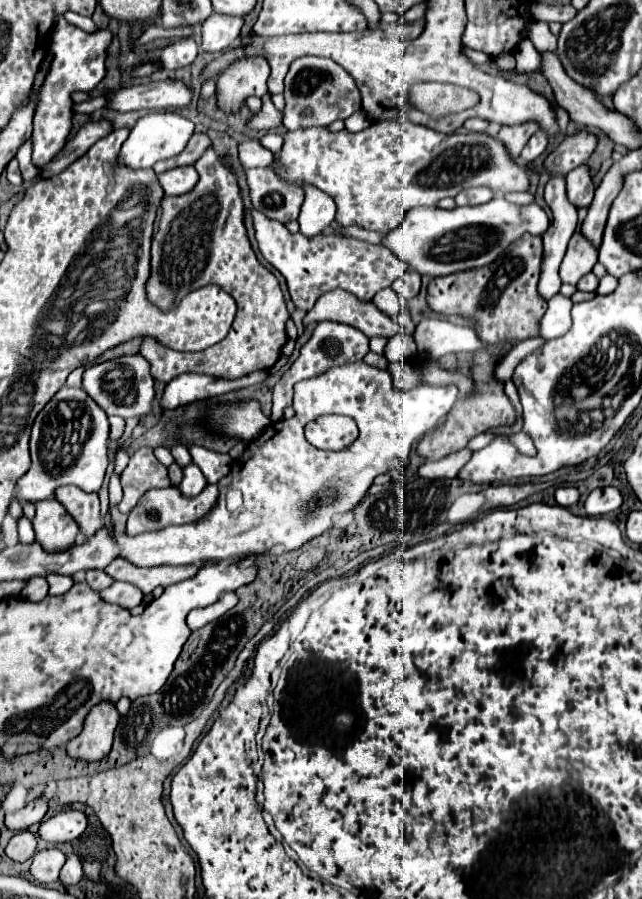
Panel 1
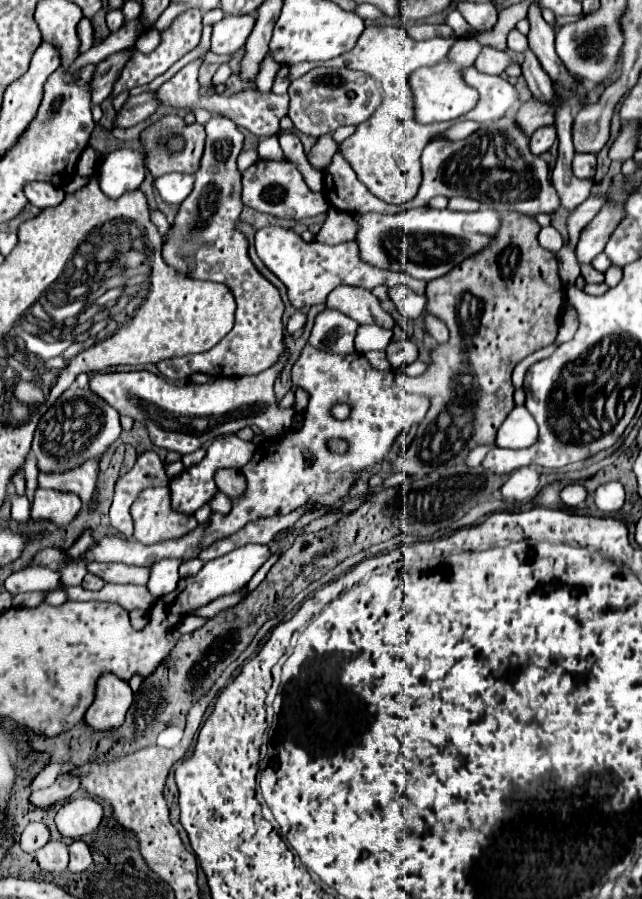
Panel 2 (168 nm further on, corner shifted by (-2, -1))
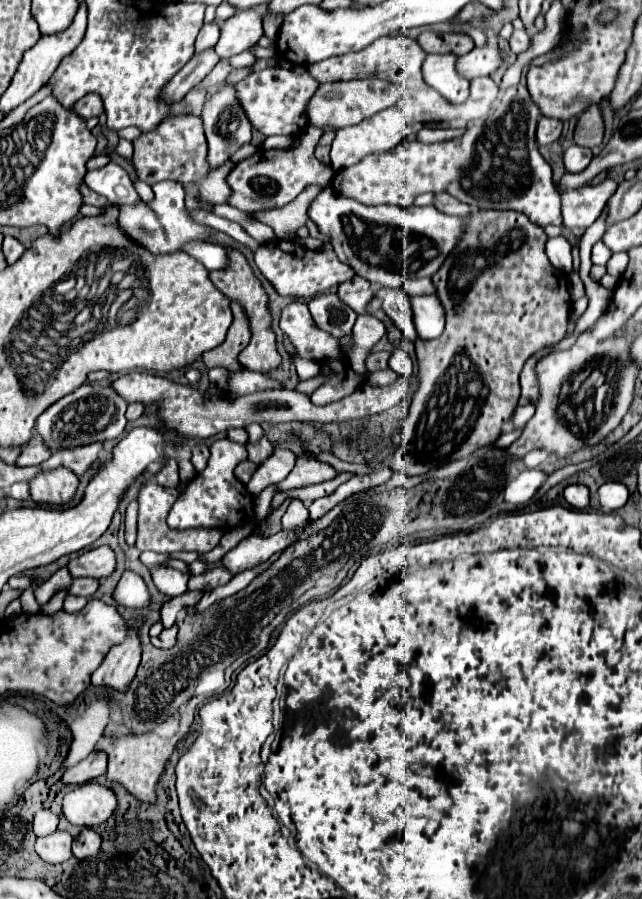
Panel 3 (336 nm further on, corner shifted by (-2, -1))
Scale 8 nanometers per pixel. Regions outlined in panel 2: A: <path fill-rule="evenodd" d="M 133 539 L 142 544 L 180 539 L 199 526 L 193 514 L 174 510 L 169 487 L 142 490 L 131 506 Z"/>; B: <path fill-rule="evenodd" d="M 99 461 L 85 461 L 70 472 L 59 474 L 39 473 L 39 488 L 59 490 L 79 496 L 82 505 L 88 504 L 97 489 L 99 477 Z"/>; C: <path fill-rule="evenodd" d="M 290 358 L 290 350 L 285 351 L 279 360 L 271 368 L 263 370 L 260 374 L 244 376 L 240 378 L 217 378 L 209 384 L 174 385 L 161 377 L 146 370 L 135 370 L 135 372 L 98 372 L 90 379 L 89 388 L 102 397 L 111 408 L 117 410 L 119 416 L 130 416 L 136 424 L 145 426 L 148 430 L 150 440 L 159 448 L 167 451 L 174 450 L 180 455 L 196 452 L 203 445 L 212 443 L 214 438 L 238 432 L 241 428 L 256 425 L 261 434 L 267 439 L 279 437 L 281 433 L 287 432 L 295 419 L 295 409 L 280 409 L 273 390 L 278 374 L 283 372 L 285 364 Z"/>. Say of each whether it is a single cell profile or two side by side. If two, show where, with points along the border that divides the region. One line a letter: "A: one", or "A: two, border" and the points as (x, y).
A: one
B: one
C: one

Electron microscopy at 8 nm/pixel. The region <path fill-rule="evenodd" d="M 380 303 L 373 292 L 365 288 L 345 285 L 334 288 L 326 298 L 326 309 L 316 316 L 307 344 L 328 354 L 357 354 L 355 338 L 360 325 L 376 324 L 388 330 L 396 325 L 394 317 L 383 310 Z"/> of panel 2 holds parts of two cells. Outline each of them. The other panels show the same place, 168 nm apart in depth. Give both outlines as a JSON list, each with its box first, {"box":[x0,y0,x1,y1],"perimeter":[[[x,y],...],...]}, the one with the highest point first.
[{"box":[325,285,396,330],"perimeter":[[[345,285],[334,288],[325,302],[326,309],[342,312],[356,320],[357,324],[376,324],[381,328],[392,330],[396,325],[394,317],[383,310],[380,303],[371,290]]]},{"box":[307,310,360,354],"perimeter":[[[322,310],[316,316],[307,344],[328,354],[357,354],[355,338],[360,325],[342,312]]]}]

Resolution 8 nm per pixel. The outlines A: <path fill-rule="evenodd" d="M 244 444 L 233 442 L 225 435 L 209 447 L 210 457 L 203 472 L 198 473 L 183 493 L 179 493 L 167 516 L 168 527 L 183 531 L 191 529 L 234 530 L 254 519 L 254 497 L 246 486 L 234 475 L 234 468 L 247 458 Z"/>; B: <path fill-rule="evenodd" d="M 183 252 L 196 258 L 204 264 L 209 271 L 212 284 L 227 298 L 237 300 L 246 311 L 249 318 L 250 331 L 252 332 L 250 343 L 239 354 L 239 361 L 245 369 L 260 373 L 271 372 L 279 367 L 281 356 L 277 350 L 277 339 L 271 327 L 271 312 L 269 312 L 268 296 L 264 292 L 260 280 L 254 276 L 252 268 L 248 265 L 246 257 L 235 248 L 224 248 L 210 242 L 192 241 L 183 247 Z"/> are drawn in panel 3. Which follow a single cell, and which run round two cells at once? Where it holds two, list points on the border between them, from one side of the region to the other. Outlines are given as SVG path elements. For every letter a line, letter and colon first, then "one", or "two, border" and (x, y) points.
A: one
B: two, border (226, 248), (228, 264), (223, 269), (213, 269), (209, 272)

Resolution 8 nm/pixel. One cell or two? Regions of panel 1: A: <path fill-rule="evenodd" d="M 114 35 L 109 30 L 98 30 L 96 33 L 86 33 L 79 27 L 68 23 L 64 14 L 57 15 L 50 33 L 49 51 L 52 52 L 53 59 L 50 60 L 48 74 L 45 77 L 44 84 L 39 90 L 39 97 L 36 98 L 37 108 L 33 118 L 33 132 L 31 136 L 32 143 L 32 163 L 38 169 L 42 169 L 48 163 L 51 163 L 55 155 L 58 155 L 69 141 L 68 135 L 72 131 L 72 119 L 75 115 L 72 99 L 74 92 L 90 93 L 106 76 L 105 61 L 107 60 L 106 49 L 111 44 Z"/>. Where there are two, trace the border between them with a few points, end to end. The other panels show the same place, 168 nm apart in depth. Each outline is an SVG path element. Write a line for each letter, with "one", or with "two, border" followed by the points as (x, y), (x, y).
A: one

